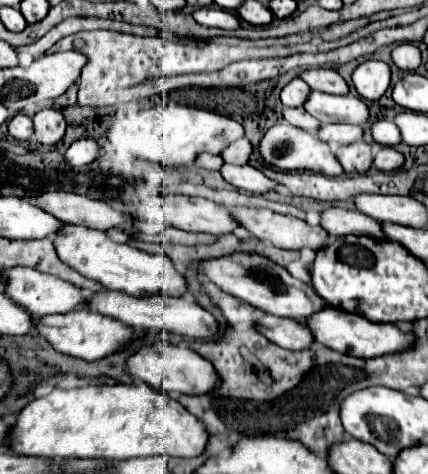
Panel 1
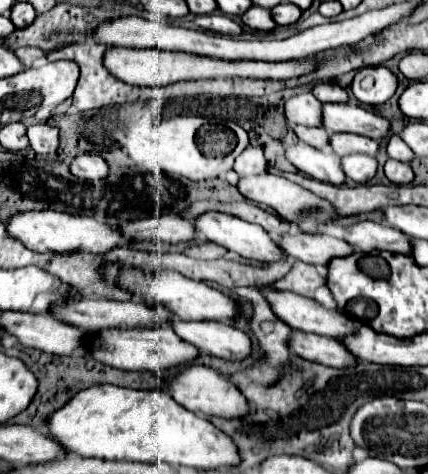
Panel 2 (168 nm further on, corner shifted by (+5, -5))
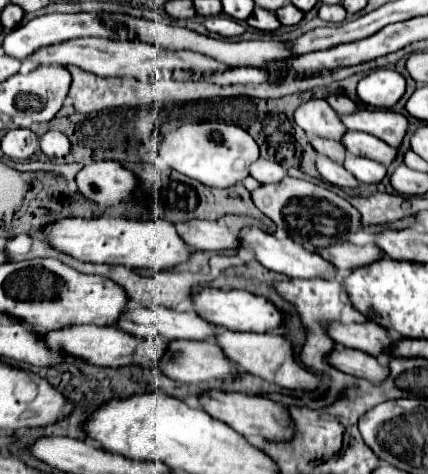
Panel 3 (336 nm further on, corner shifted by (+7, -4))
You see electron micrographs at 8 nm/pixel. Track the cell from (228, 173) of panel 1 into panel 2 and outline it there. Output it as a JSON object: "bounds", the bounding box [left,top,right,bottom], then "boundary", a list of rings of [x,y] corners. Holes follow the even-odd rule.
{"bounds":[237,174,337,234],"boundary":[[[275,174],[241,176],[239,182],[237,182],[237,190],[239,190],[245,198],[249,198],[249,200],[253,200],[253,202],[271,206],[283,220],[287,220],[287,222],[297,222],[303,232],[315,234],[315,228],[317,228],[319,224],[331,222],[331,220],[337,216],[335,210],[333,210],[325,200],[319,200],[317,196],[311,196],[311,192],[307,192],[307,190],[301,188],[299,184],[289,182],[289,180],[283,178],[283,176],[275,176]]]}

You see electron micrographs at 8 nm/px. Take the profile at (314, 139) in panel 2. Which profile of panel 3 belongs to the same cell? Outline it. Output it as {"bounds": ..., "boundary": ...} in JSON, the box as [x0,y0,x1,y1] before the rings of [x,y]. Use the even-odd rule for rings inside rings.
{"bounds":[311,137,347,163],"boundary":[[[311,137],[311,145],[315,147],[317,153],[337,161],[337,163],[343,163],[345,155],[347,155],[347,149],[341,141],[331,141],[331,139],[321,139],[321,137]]]}

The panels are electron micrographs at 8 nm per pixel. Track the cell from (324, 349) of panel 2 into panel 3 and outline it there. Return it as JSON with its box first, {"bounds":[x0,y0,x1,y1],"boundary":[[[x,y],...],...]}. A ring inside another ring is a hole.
{"bounds":[329,349,389,383],"boundary":[[[335,349],[335,353],[329,355],[329,363],[343,373],[367,379],[371,383],[383,383],[389,377],[387,365],[381,365],[373,355],[361,353],[357,349]]]}

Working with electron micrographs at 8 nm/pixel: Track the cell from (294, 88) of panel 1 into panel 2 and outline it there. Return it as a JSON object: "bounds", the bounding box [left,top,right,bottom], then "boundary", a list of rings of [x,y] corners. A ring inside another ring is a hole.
{"bounds":[285,92,321,126],"boundary":[[[311,92],[297,94],[285,102],[285,116],[291,124],[319,126],[319,112],[321,102]]]}

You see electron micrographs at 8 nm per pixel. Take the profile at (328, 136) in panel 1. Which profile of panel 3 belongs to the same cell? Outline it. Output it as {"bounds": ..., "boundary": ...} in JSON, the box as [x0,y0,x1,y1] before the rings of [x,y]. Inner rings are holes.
{"bounds":[343,131,397,165],"boundary":[[[347,131],[343,137],[343,143],[347,147],[347,153],[367,157],[373,161],[379,161],[383,165],[391,165],[397,157],[397,147],[387,145],[385,141],[377,139],[375,135],[361,133],[361,131]]]}

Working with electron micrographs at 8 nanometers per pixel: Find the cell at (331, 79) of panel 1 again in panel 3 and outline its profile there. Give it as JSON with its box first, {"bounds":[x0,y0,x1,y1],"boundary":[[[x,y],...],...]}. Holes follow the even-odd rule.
{"bounds":[327,95,357,115],"boundary":[[[331,95],[331,97],[327,97],[327,103],[329,103],[339,115],[347,115],[347,113],[353,113],[353,111],[357,109],[355,101],[351,101],[351,99],[345,97],[345,95]]]}

